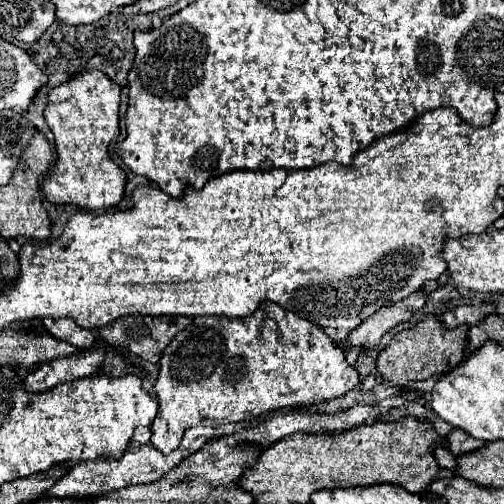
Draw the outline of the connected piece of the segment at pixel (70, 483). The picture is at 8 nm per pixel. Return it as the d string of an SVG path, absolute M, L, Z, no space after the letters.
M240 422L240 424L224 424L218 428L206 428L206 426L196 426L196 428L188 428L180 446L164 456L160 454L152 444L142 444L138 446L138 442L130 442L126 452L122 454L120 460L96 460L96 462L78 462L74 466L68 468L68 472L44 494L44 496L56 496L56 498L78 498L78 500L90 500L96 496L102 496L106 492L114 492L120 490L122 486L130 486L130 484L148 484L148 482L156 482L162 478L162 474L168 474L168 470L172 470L174 466L178 466L178 462L182 462L182 458L186 458L188 454L194 454L204 442L212 440L212 438L220 438L224 434L232 434L240 428L250 428L254 426L252 422Z

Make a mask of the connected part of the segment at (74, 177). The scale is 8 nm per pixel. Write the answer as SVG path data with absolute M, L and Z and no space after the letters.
M84 72L50 90L44 118L56 138L56 162L44 178L44 196L50 204L74 204L82 210L118 206L126 190L126 172L110 158L108 146L118 138L120 86L104 72Z

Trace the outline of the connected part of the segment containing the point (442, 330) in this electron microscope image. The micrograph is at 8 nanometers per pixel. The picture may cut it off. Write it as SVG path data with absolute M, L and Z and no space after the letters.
M428 314L414 328L402 330L396 334L396 338L378 354L376 368L386 382L390 382L392 386L398 386L398 388L404 388L412 382L428 380L430 376L442 376L464 360L466 332L468 332L468 326L450 330L436 316Z

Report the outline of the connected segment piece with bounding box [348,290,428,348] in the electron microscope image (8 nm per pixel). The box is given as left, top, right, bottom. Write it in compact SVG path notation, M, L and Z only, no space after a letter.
M418 290L416 294L410 294L402 302L394 302L392 306L380 308L374 316L370 316L364 324L360 324L356 330L348 334L348 340L354 346L374 346L380 342L380 338L392 330L394 326L408 322L424 304L428 294L424 290Z

